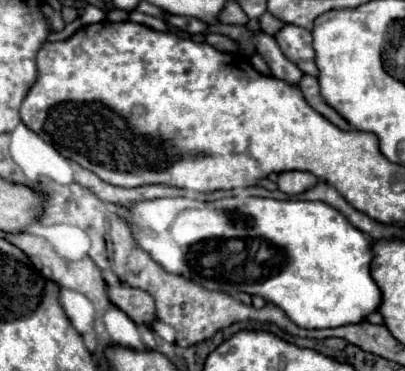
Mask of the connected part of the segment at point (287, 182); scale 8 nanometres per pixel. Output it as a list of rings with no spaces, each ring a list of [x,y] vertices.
[[[286,171],[278,175],[278,189],[286,195],[300,195],[312,189],[316,183],[318,179],[306,171]]]

